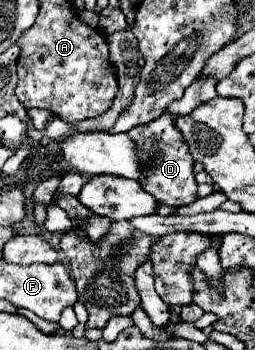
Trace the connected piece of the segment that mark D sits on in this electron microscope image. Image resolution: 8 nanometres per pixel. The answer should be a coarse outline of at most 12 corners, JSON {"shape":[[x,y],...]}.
{"shape":[[171,114],[135,126],[143,178],[159,204],[197,200],[193,158]]}

